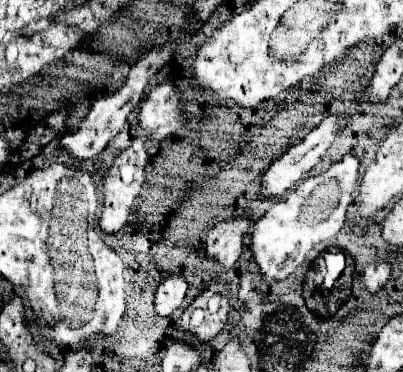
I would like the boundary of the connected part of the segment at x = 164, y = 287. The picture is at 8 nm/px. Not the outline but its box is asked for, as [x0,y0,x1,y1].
[155,276,187,316]

